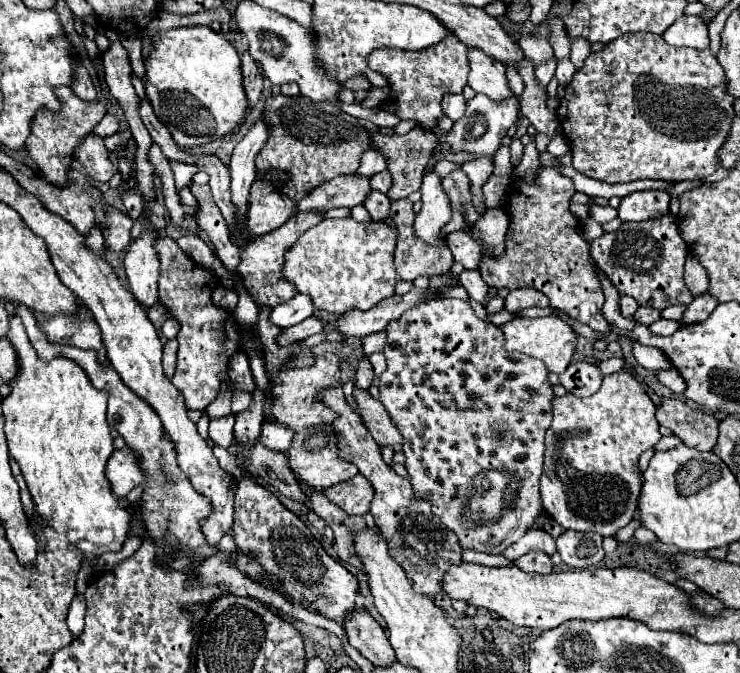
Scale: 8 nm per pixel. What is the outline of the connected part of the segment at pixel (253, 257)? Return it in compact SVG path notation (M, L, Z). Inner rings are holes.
M299 212L299 214L291 216L291 220L287 220L281 228L267 232L265 236L253 238L253 242L245 244L245 248L241 252L241 262L237 266L237 274L241 276L245 290L251 294L253 302L259 308L261 306L277 306L277 304L283 304L295 296L293 284L285 284L281 280L281 260L285 256L285 248L289 248L289 244L293 244L293 240L297 240L297 236L301 236L301 232L317 226L321 220L323 220L323 214Z

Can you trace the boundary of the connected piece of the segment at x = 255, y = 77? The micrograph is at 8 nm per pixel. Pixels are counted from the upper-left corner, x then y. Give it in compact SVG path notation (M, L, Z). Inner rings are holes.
M245 54L241 58L241 70L243 70L245 96L247 96L247 104L249 104L249 110L251 110L259 102L259 96L261 96L261 90L263 90L263 76L261 76L257 64L253 64L249 54Z

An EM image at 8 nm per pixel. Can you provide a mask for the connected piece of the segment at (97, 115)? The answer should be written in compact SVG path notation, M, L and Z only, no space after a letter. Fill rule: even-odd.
M59 86L55 88L57 92L57 100L61 102L61 110L59 112L51 112L47 108L39 108L37 116L33 118L33 128L29 138L25 140L25 148L29 152L29 156L35 160L35 164L39 166L41 174L57 184L57 186L65 186L67 184L67 168L71 166L71 152L73 148L89 134L93 132L93 128L97 126L97 122L101 120L101 116L105 116L105 104L101 102L85 102L81 98L75 96L75 92L67 86Z

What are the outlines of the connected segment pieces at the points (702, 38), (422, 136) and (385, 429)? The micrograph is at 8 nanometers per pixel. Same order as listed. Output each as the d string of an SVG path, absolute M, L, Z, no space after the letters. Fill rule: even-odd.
M681 16L677 18L665 32L663 40L671 46L691 46L697 50L709 48L709 36L705 24L697 16Z
M413 128L405 136L397 136L397 134L383 136L379 132L371 132L371 146L385 156L387 170L391 172L391 178L393 178L391 190L387 192L389 200L401 200L419 190L421 178L423 178L423 168L431 158L429 156L429 136L436 135L431 131L421 130L421 128Z
M355 386L353 398L357 402L357 410L363 418L363 424L375 438L379 446L395 446L401 444L401 434L393 428L393 422L389 422L389 416L385 408L381 408L381 402L371 398L367 390L361 390Z

